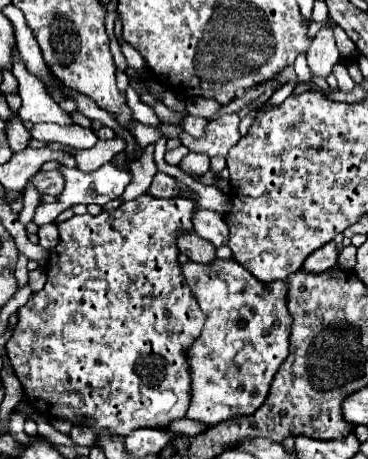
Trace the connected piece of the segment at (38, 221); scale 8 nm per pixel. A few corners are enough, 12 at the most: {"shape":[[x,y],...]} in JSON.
{"shape":[[112,162],[92,174],[60,164],[66,186],[54,204],[36,208],[36,226],[74,204],[120,198],[132,180]]}

